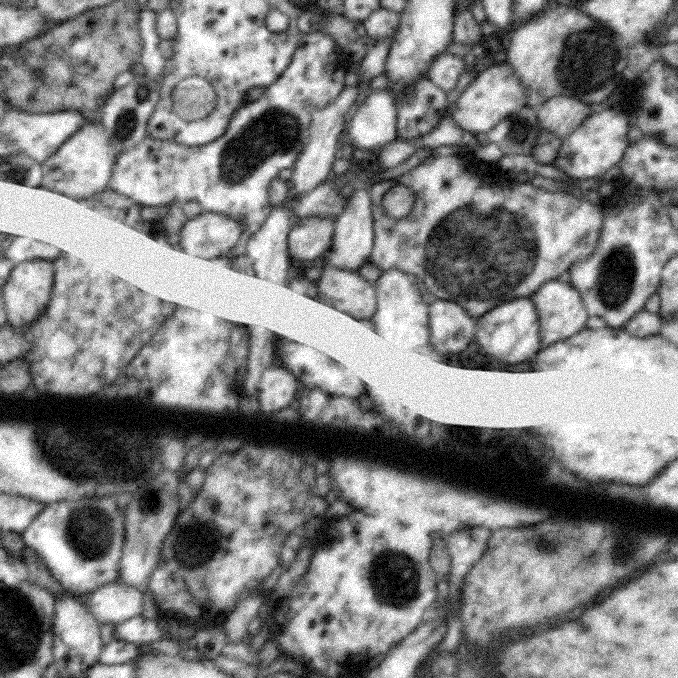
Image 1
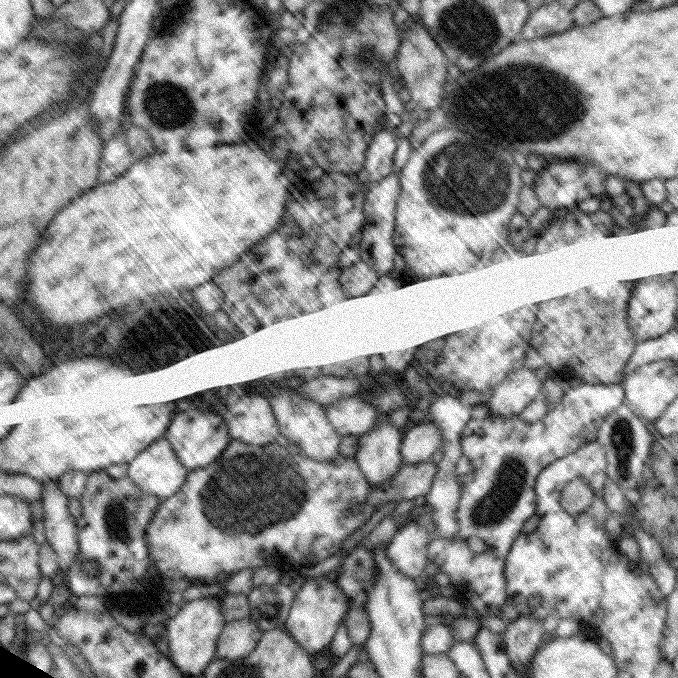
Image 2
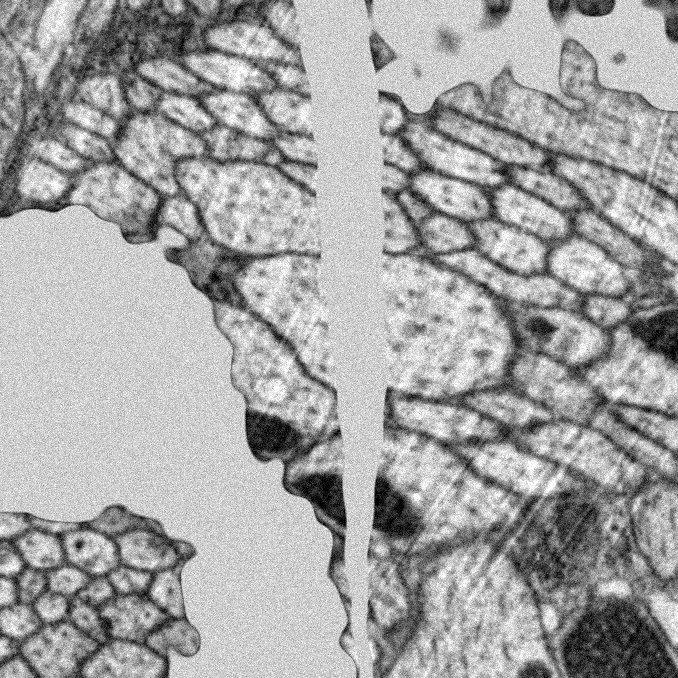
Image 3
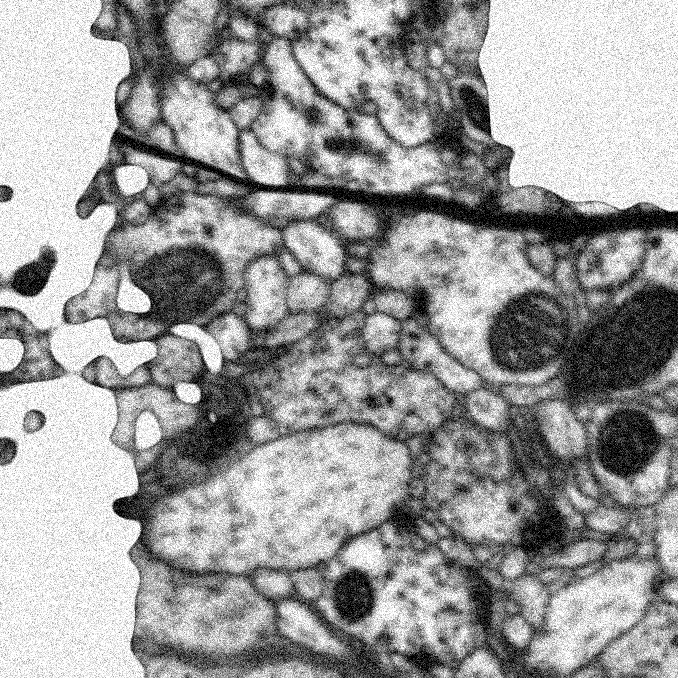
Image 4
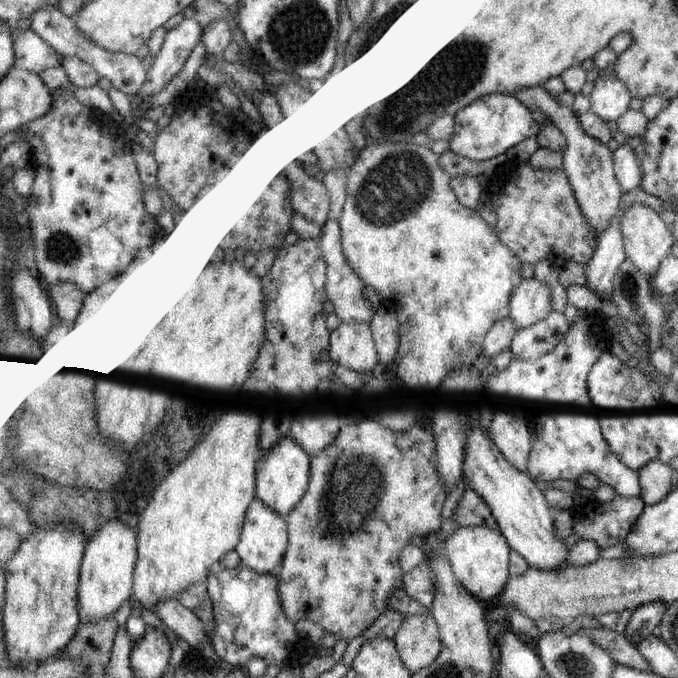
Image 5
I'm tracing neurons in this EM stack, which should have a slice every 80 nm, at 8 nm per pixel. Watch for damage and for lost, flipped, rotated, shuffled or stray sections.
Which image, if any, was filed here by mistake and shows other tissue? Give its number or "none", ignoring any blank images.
3

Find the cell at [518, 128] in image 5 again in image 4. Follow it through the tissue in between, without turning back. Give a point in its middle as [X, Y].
[611, 254]

